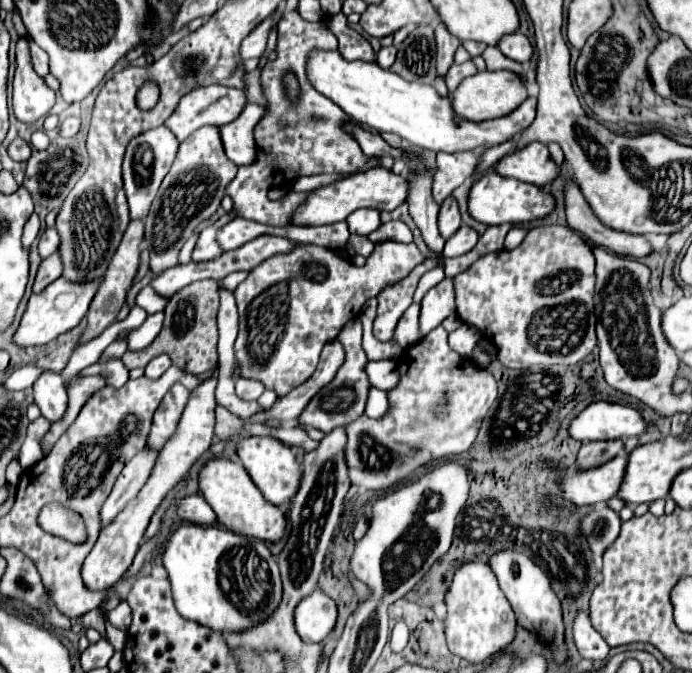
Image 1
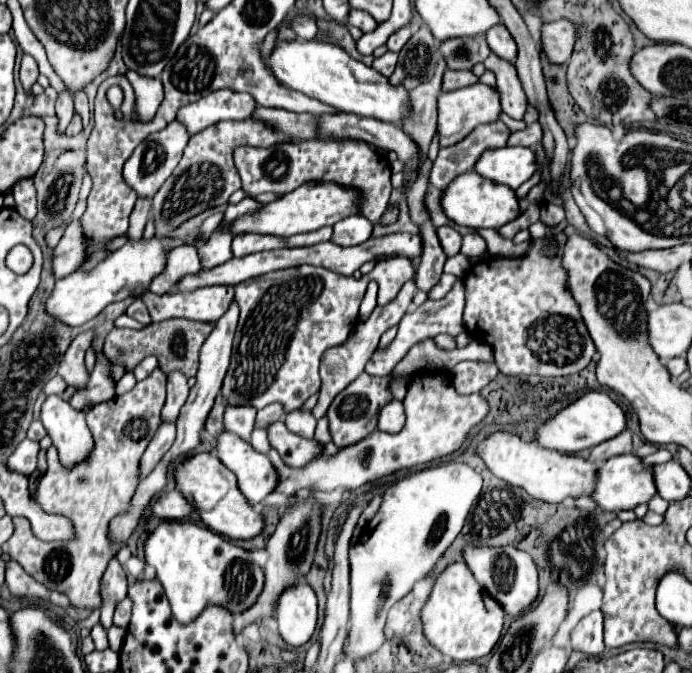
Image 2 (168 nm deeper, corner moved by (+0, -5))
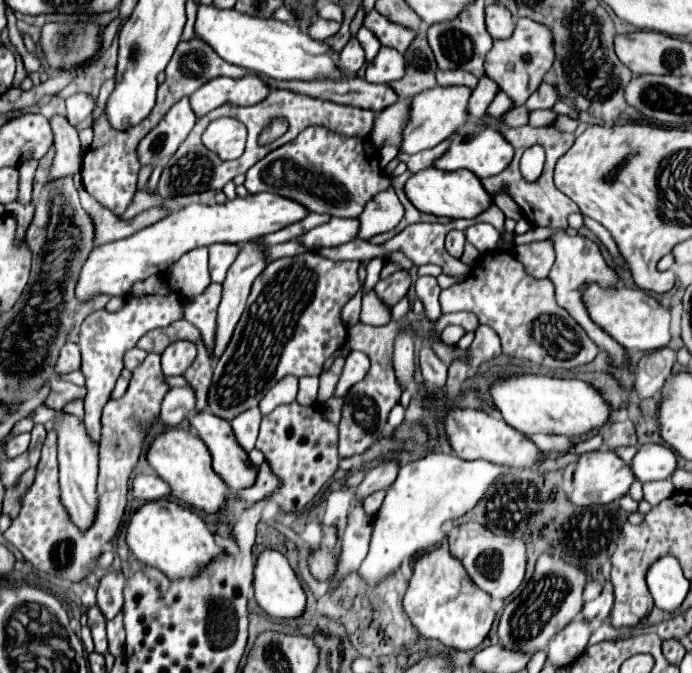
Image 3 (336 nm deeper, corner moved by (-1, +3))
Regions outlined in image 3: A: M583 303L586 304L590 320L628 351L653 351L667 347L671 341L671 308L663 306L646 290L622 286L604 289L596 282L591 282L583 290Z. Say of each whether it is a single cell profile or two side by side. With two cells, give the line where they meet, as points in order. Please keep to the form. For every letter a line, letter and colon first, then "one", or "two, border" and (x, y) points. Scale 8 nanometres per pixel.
A: one

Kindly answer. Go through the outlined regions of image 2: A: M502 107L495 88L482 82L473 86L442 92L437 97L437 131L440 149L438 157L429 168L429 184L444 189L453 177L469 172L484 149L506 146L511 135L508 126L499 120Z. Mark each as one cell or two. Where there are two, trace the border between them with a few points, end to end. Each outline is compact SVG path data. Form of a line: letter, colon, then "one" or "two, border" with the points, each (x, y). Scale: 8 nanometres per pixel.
A: two, border (498, 120), (480, 123), (462, 139), (440, 148)

